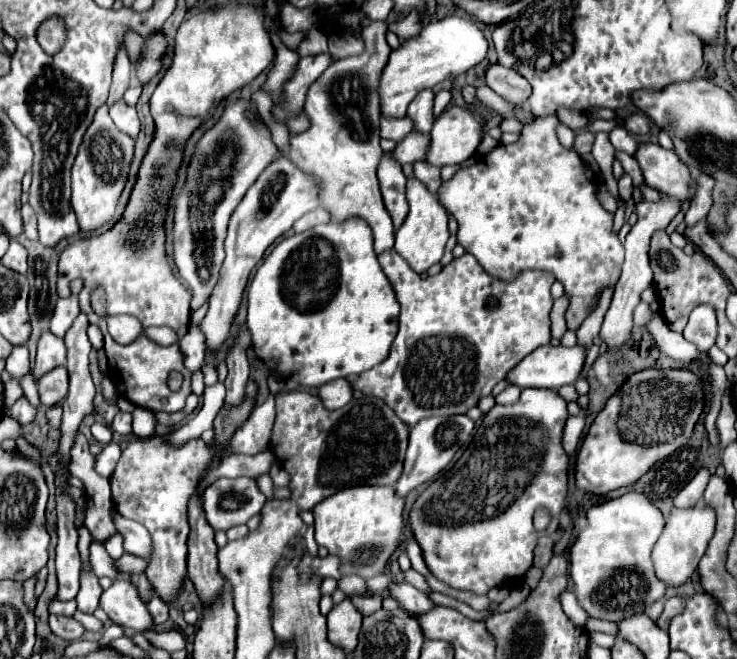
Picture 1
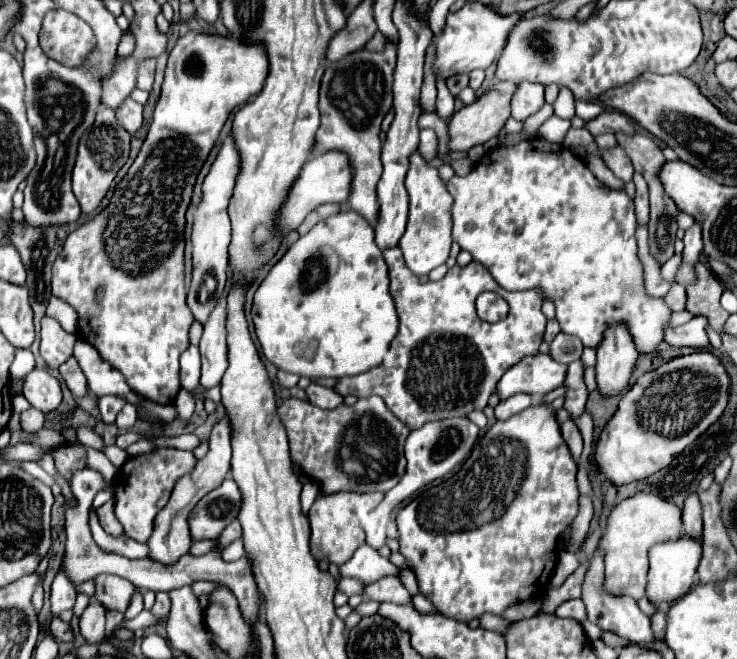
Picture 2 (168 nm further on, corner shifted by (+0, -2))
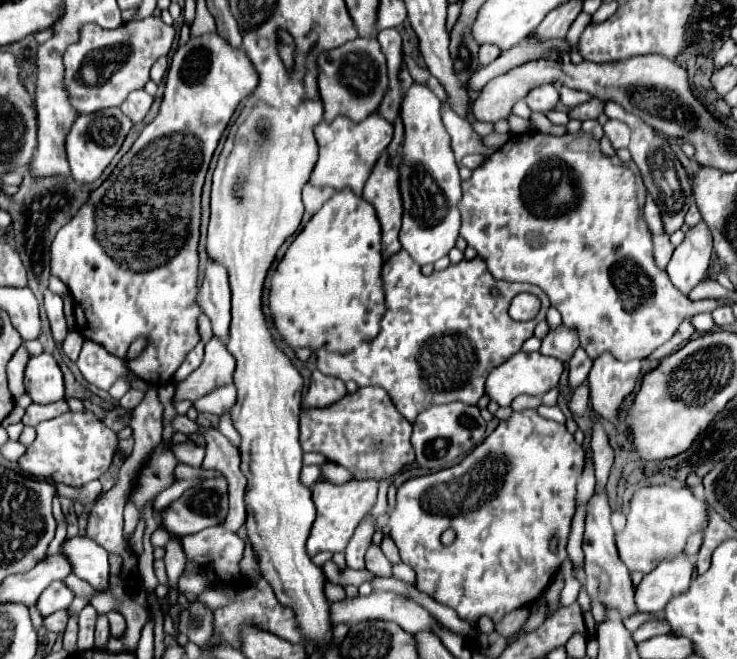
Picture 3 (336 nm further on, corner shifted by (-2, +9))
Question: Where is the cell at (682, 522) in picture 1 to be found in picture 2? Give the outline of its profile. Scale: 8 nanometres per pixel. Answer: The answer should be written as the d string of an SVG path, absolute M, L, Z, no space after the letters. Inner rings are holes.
M681 534L677 540L667 540L649 550L649 582L647 582L647 598L655 604L673 602L685 596L693 584L693 576L697 572L701 560L701 538Z

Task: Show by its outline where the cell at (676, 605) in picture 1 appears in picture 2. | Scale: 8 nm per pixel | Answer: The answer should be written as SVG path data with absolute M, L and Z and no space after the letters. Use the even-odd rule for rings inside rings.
M659 610L657 614L651 616L651 628L659 638L665 636L665 624L667 624L667 610Z

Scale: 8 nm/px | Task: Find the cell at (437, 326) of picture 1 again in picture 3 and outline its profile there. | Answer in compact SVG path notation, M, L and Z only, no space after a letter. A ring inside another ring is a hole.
M407 251L395 253L389 261L385 261L381 269L381 281L385 291L385 305L387 305L387 317L389 323L381 323L379 335L367 343L363 349L339 355L339 353L327 353L317 351L317 369L325 375L339 377L343 381L355 381L359 387L365 385L377 385L383 387L397 411L413 423L419 411L431 403L451 403L451 401L465 401L471 405L477 405L477 401L485 393L485 379L489 371L503 361L507 361L511 355L515 355L521 345L533 335L533 329L539 321L545 319L549 309L549 297L535 285L527 283L511 283L511 281L499 281L491 277L485 261L481 257L475 257L471 261L463 259L457 265L449 265L445 271L433 271L431 275L423 275L421 267L415 265L411 255ZM497 287L497 295L491 295L491 289ZM517 293L533 293L541 299L541 311L531 321L515 321L509 317L507 309L511 299Z

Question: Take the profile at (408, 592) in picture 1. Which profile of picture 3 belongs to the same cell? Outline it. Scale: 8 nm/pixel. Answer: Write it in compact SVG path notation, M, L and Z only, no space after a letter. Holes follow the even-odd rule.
M371 543L371 547L367 549L367 555L365 555L365 563L371 573L375 573L379 577L391 577L391 563L387 561L387 557L379 549L379 545Z

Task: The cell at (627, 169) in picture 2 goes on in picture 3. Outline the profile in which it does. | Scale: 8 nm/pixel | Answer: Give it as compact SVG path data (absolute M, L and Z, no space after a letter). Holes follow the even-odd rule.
M609 119L609 121L603 125L603 129L605 129L605 135L609 137L609 141L611 141L611 145L613 145L615 149L621 149L621 147L627 147L627 145L629 145L629 129L627 129L627 125L623 125L621 121Z

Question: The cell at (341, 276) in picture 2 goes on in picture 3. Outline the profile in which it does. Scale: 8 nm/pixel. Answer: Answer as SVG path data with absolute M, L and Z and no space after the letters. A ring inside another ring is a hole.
M351 189L337 191L289 245L271 279L269 307L281 339L293 349L309 347L313 351L327 349L335 353L349 353L363 341L369 343L379 333L379 321L385 313L381 267L381 225L377 223L375 209Z

